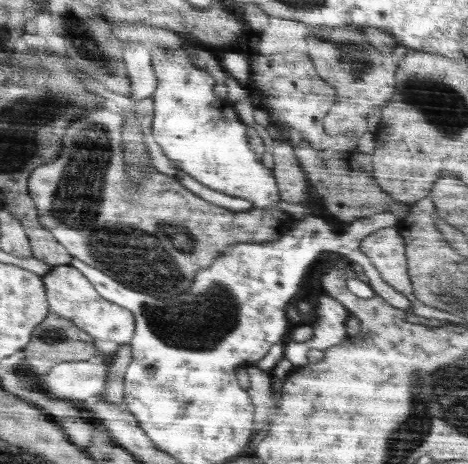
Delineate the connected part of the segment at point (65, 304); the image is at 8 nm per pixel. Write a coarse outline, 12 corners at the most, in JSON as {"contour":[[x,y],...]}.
{"contour":[[80,269],[45,275],[51,311],[106,352],[132,343],[134,312],[103,298]]}

